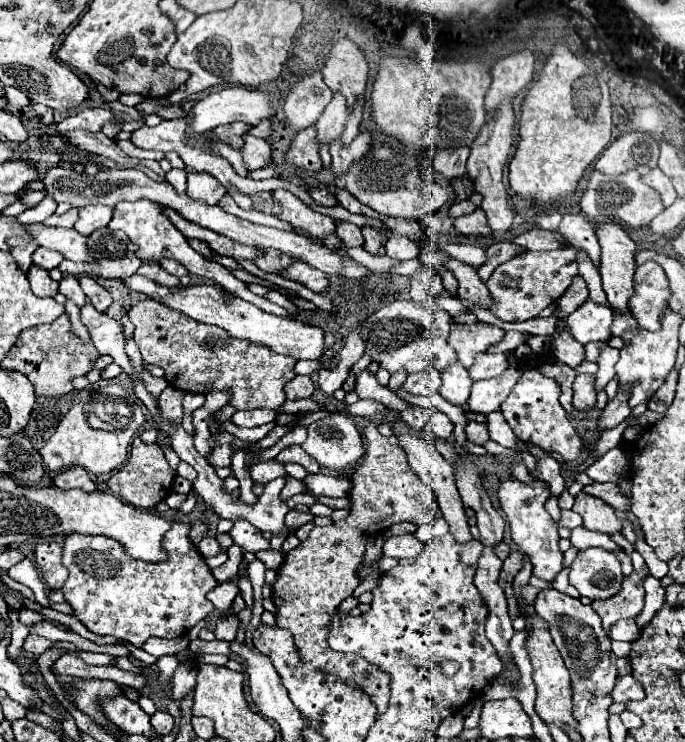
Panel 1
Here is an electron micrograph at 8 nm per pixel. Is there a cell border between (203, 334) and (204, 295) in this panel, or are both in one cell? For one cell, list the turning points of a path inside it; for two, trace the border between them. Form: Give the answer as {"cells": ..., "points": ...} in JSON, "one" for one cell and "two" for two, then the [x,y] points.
{"cells":"two","points":[[165,306],[186,315],[188,318],[196,319],[199,323],[220,327],[228,331],[233,337],[243,339]]}

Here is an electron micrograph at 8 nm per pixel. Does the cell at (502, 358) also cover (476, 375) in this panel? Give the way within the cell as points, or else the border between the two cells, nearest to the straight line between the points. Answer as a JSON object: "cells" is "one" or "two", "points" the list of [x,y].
{"cells":"one","points":[[480,368]]}

